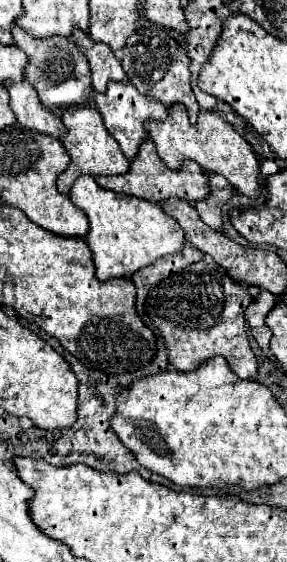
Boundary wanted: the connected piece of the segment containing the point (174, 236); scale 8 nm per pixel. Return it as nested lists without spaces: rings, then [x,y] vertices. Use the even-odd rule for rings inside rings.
[[[78,177],[72,185],[70,199],[88,215],[90,231],[86,235],[86,243],[92,251],[96,277],[100,281],[108,281],[112,277],[130,279],[140,267],[148,267],[160,257],[182,251],[186,243],[182,227],[164,213],[162,205],[106,191],[94,181],[94,177]]]

